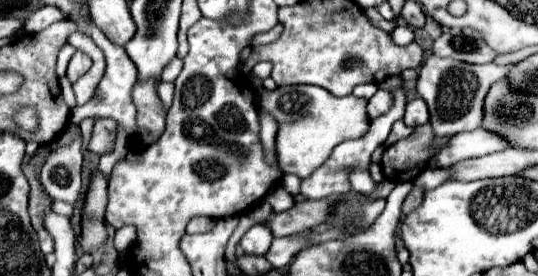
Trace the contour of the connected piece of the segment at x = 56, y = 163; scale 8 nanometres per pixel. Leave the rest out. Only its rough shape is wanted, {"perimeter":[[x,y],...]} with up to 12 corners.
{"perimeter":[[82,133],[54,149],[40,173],[52,199],[76,203]]}

